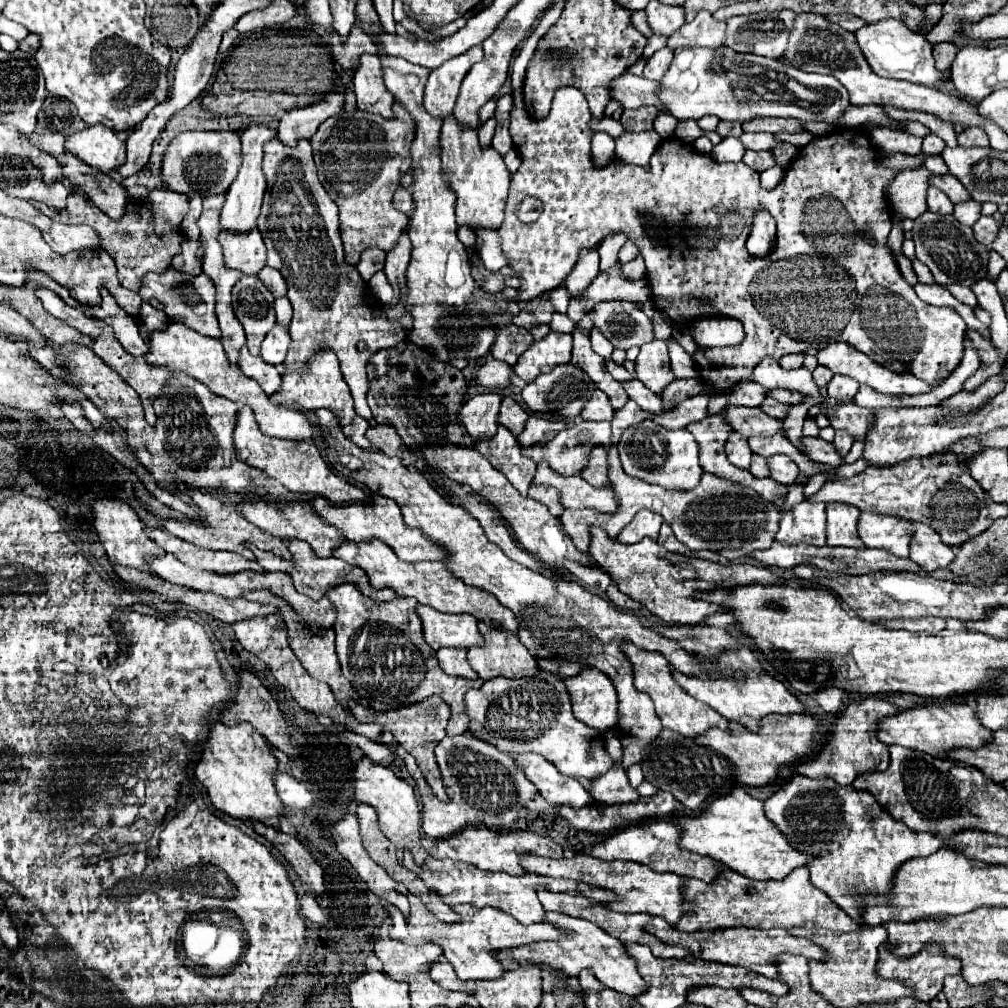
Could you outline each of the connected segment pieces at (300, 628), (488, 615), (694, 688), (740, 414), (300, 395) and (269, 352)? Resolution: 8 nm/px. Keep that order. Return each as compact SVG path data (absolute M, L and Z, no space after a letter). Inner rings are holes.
M250 591L244 595L244 599L248 601L256 601L256 603L264 603L264 605L274 605L280 609L282 617L284 617L284 623L286 623L286 629L288 629L288 641L290 641L290 647L294 651L294 655L300 659L302 667L310 673L310 677L318 679L318 681L324 681L330 685L336 701L344 707L344 709L350 709L350 703L358 699L356 691L352 689L350 681L346 681L346 677L342 677L342 669L338 665L338 657L336 657L336 649L334 649L334 631L326 631L324 635L312 635L312 631L306 627L306 623L296 615L296 611L280 597L276 595L270 595L268 591Z
M376 539L370 543L346 541L346 545L340 545L338 549L334 549L334 557L364 569L370 579L370 585L374 589L390 587L400 597L414 597L422 605L430 605L442 613L470 613L478 621L484 621L486 625L492 625L492 627L498 625L502 631L506 631L510 635L518 635L518 619L514 617L512 611L508 611L504 605L500 605L500 601L492 593L466 585L458 577L450 575L450 571L444 563L438 563L438 561L404 563L396 557L396 553L388 545L384 545L382 541L376 541Z
M744 645L734 647L734 649L726 651L722 657L718 657L718 661L720 661L720 665L746 671L748 677L742 679L742 681L736 681L736 679L714 679L712 681L712 679L682 675L674 667L672 667L672 675L680 683L680 687L684 691L688 691L692 697L696 697L698 701L710 705L712 709L716 709L726 719L736 721L736 723L746 727L753 733L758 732L762 717L766 717L770 713L802 713L804 711L804 705L800 703L800 699L794 693L790 693L782 681L778 681L776 677L772 677L770 673L766 673L760 667L760 661L756 659L756 655L750 647L744 647Z
M726 405L726 409L722 411L726 423L750 437L750 435L772 435L772 433L778 433L782 429L780 421L778 419L772 419L768 417L762 409L758 407L744 407L744 405Z
M318 349L318 353L314 357L310 357L310 361L306 361L306 369L302 369L302 373L288 371L282 365L282 385L276 393L270 395L270 401L276 405L288 405L288 401L290 401L290 405L298 405L300 409L308 409L308 411L328 407L340 415L340 425L342 425L346 437L350 437L350 441L354 441L362 449L370 447L370 441L366 439L366 429L370 427L370 423L364 417L358 417L354 413L350 389L340 373L338 357L332 349Z
M274 325L270 329L270 333L266 335L264 343L262 343L262 351L260 351L260 357L270 363L270 365L278 365L278 363L284 363L284 357L286 357L286 351L290 347L290 335L288 335L288 329L284 325Z

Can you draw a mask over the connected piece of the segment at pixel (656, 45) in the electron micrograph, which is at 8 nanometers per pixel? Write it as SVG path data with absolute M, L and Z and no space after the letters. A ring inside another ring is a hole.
M652 35L652 37L648 39L648 45L646 45L646 49L644 49L642 59L648 59L648 57L650 57L654 51L662 49L662 47L666 45L666 39L668 39L668 37L664 37L664 35Z

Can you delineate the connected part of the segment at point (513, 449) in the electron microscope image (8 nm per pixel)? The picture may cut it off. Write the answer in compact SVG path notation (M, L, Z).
M498 425L498 433L490 441L474 441L474 447L498 471L502 471L506 475L506 479L522 495L528 493L536 463L530 461L530 457L522 455L522 447L518 445L518 439L504 425Z

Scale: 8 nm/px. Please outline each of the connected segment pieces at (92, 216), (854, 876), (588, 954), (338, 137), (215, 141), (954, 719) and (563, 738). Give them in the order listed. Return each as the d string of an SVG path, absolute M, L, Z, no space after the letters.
M70 195L68 197L68 207L60 213L54 213L46 203L40 201L30 201L36 209L40 209L44 215L62 221L62 223L70 223L70 225L88 225L92 227L100 239L102 239L102 249L114 257L116 267L118 267L118 279L120 283L130 289L130 291L138 291L144 273L154 271L158 273L158 267L162 267L162 261L170 261L170 257L180 253L180 243L182 243L182 231L180 229L168 229L164 233L164 237L156 237L154 233L154 225L152 225L152 215L150 215L150 207L146 201L130 201L126 215L120 221L114 221L110 217L106 217L90 199L80 197L80 195Z
M794 775L780 791L764 801L766 817L786 835L786 839L804 853L814 853L816 857L808 863L810 881L822 889L844 913L854 921L862 923L864 919L864 899L868 895L890 899L892 897L892 879L902 863L914 857L928 857L938 851L942 843L930 833L914 833L904 823L894 821L888 811L880 809L876 799L868 791L858 791L854 787L842 787L834 779L810 779L804 775Z
M546 913L546 923L558 925L562 929L572 929L576 933L574 939L562 939L562 941L542 941L530 945L530 965L550 965L554 971L562 971L566 975L578 975L582 969L590 969L596 979L620 993L626 995L640 995L646 991L646 981L638 973L638 963L632 955L628 955L624 943L620 943L616 937L610 937L606 931L598 929L598 925L574 919L562 913Z
M398 102L393 108L398 111L392 119L382 119L366 111L342 111L326 119L314 139L310 139L318 177L332 201L340 207L340 233L344 249L350 249L350 265L358 265L360 253L368 247L394 249L402 229L408 225L408 215L394 209L392 195L398 189L402 173L410 169L414 121Z
M186 131L176 135L164 157L162 157L162 181L164 187L176 193L186 193L186 195L194 195L198 193L200 197L206 195L214 195L214 193L222 193L222 189L226 191L230 187L230 183L234 181L238 167L240 167L240 139L236 133L232 131Z
M946 703L946 705L926 705L906 709L894 717L886 717L880 723L878 739L886 745L900 745L908 749L918 749L934 757L946 757L956 749L980 749L992 741L992 731L980 725L976 713L964 703Z
M540 671L534 677L520 679L498 677L486 681L480 689L468 689L464 703L466 711L470 711L470 735L494 745L498 751L512 755L538 753L560 773L580 779L586 789L612 767L602 733L574 719L566 683L558 673Z

